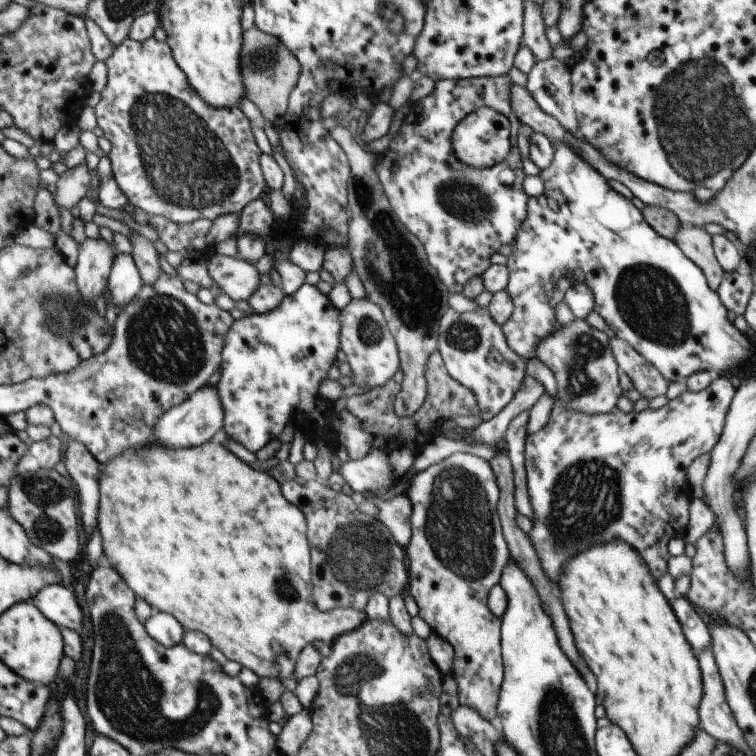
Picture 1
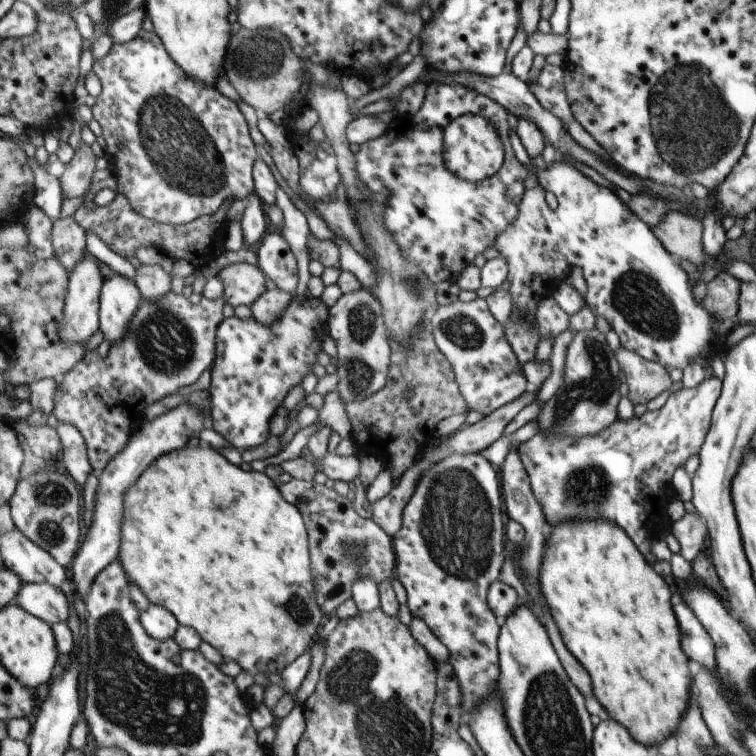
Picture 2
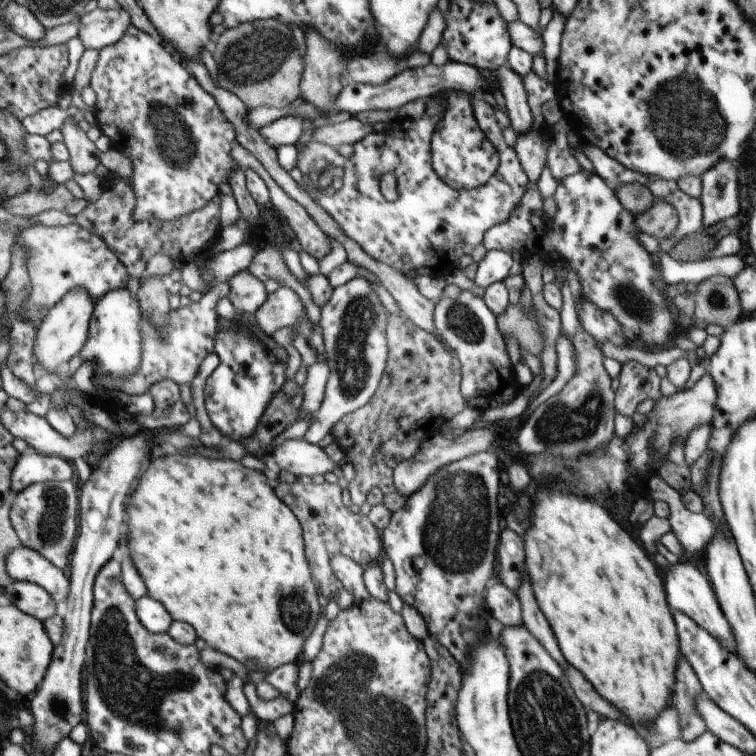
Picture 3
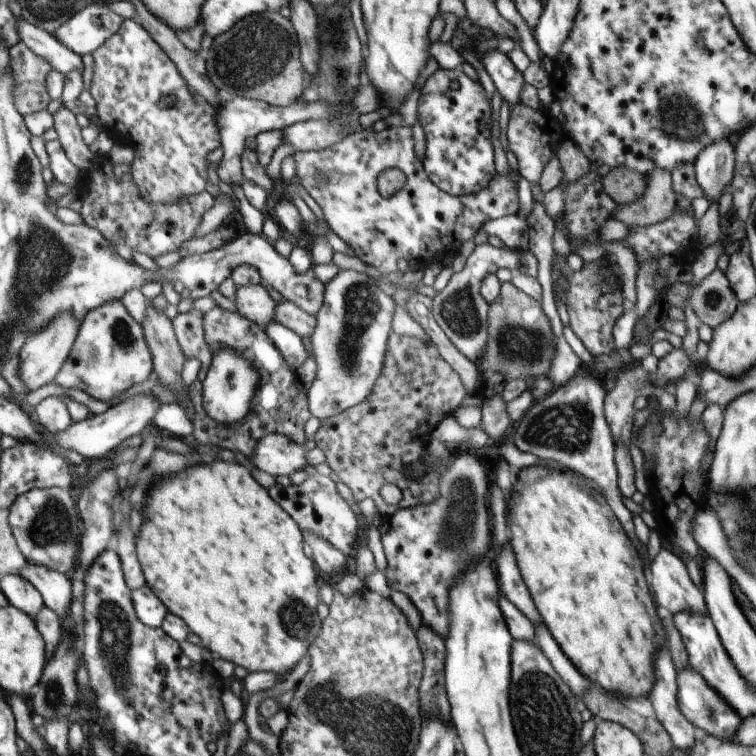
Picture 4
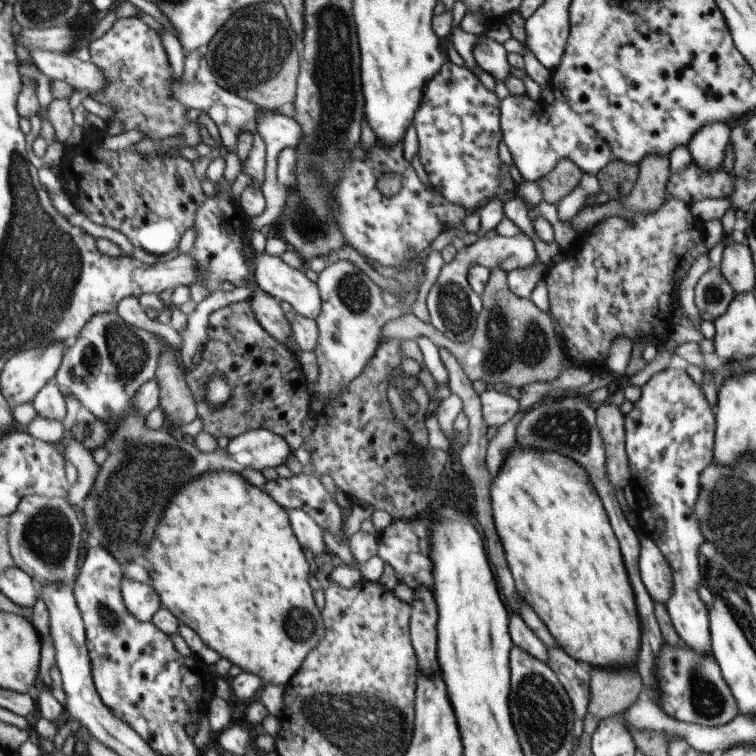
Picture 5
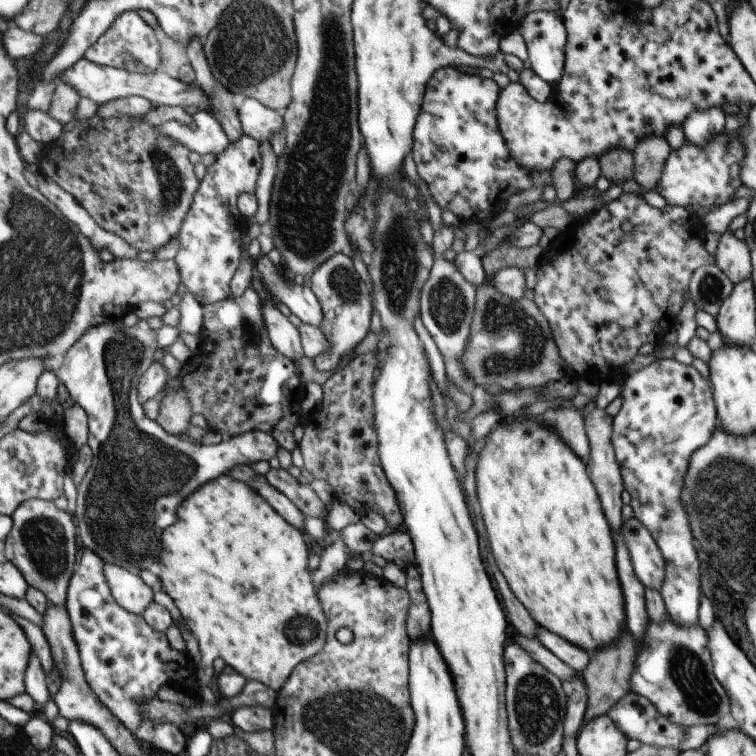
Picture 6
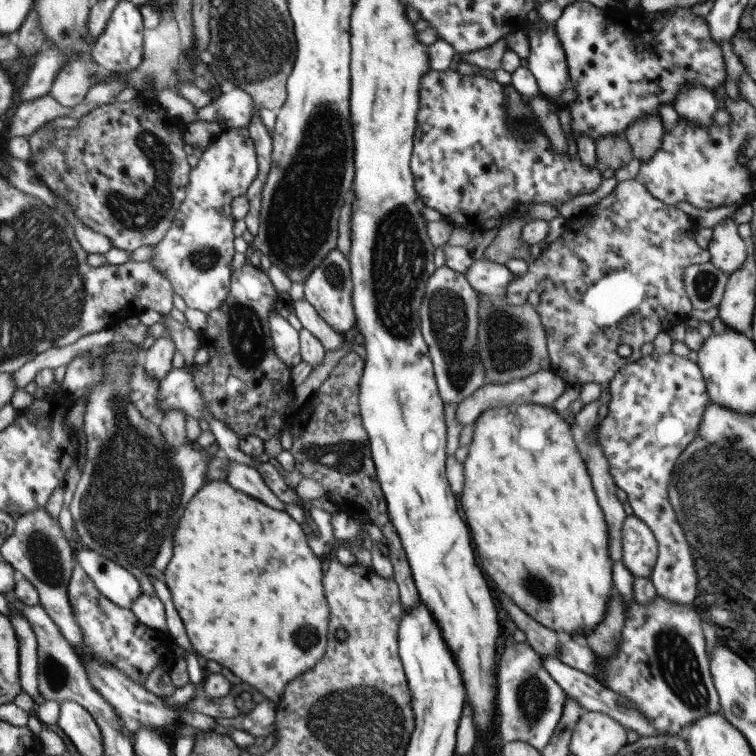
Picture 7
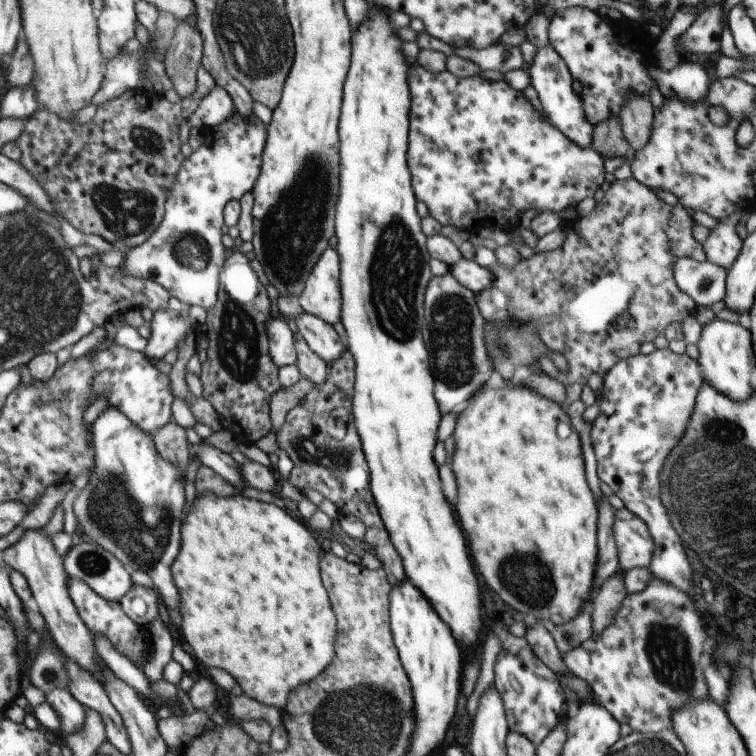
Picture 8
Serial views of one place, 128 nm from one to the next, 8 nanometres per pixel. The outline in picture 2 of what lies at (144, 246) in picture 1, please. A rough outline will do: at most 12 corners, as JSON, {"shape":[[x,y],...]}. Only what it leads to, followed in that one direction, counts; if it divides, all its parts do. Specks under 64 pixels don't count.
{"shape":[[142,263],[134,279],[144,300],[171,289],[171,276],[157,264]]}

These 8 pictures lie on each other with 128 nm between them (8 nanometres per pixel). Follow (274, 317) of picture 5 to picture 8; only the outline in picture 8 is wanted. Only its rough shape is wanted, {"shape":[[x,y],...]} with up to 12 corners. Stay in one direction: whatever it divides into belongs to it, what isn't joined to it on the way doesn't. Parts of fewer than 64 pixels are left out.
{"shape":[[286,318],[267,322],[276,366],[296,365],[295,334]]}

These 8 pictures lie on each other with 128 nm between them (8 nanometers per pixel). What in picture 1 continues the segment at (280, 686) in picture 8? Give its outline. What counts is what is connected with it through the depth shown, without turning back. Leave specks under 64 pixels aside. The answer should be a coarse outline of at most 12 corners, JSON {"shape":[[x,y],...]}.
{"shape":[[219,438],[105,462],[137,597],[288,682],[368,620],[314,602],[307,520]]}

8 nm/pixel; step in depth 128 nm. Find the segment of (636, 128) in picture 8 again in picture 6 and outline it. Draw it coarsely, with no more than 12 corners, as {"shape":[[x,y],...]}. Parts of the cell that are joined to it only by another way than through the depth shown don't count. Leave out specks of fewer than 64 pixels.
{"shape":[[646,137],[633,150],[633,179],[654,190],[671,148]]}

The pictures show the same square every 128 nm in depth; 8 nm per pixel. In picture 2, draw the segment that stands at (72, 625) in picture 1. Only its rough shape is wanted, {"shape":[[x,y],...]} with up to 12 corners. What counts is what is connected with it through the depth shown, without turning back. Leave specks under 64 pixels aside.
{"shape":[[27,583],[17,602],[47,623],[67,622],[70,604],[48,583]]}

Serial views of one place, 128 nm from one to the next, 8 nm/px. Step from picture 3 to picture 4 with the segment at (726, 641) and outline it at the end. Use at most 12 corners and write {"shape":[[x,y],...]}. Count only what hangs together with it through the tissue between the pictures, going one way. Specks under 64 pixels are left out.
{"shape":[[664,547],[649,565],[656,604],[707,614],[701,587]]}

